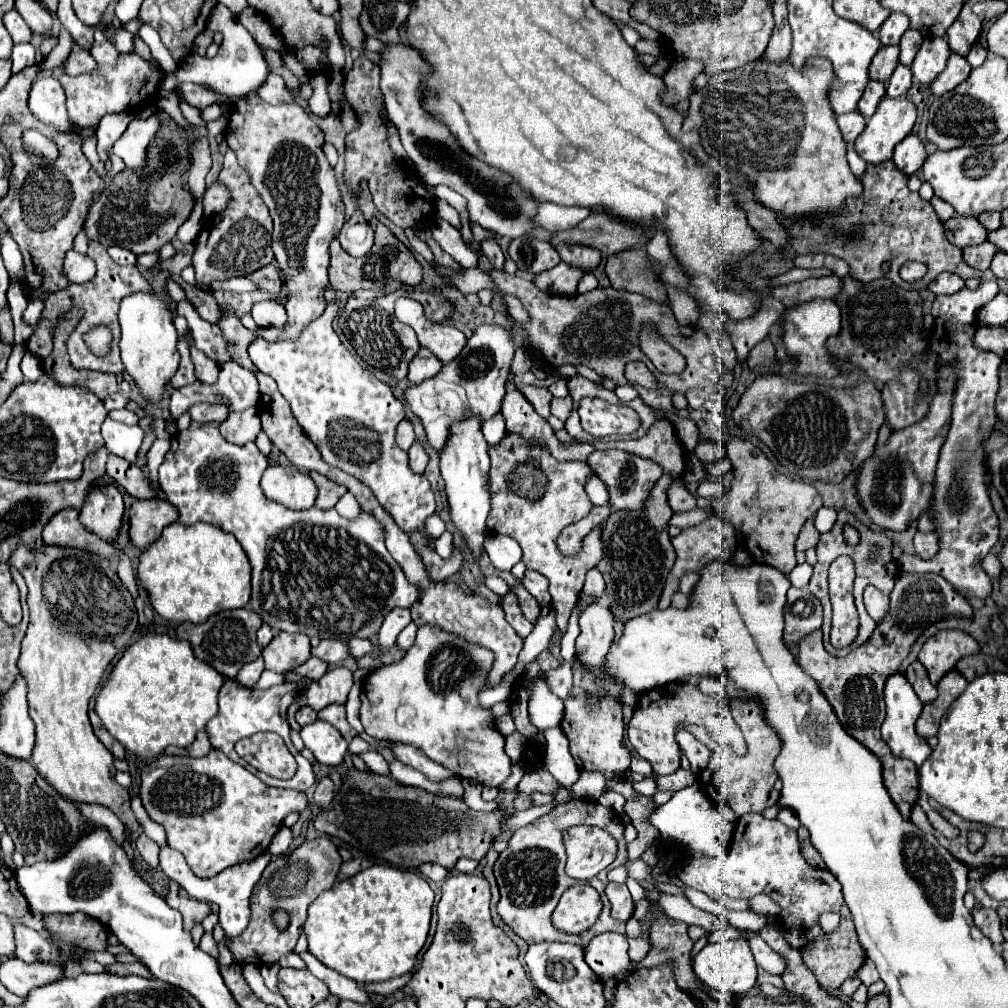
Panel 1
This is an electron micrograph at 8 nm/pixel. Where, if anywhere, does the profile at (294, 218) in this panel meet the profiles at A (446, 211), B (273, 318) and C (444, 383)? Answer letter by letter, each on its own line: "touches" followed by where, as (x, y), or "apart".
A: apart
B: touches (286, 320)
C: apart

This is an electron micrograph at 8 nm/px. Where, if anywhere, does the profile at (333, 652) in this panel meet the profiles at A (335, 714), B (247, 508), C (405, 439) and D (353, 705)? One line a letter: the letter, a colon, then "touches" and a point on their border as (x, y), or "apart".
A: apart
B: touches (333, 638)
C: apart
D: apart

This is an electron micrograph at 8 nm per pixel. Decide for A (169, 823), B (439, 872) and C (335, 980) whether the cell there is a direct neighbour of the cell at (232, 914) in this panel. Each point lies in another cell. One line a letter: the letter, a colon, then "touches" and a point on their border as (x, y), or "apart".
A: touches (211, 875)
B: apart
C: apart

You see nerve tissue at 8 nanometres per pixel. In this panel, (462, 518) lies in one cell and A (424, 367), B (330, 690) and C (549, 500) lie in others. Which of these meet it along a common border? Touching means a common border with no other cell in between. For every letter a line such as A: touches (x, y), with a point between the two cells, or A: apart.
A: apart
B: apart
C: touches (488, 489)

